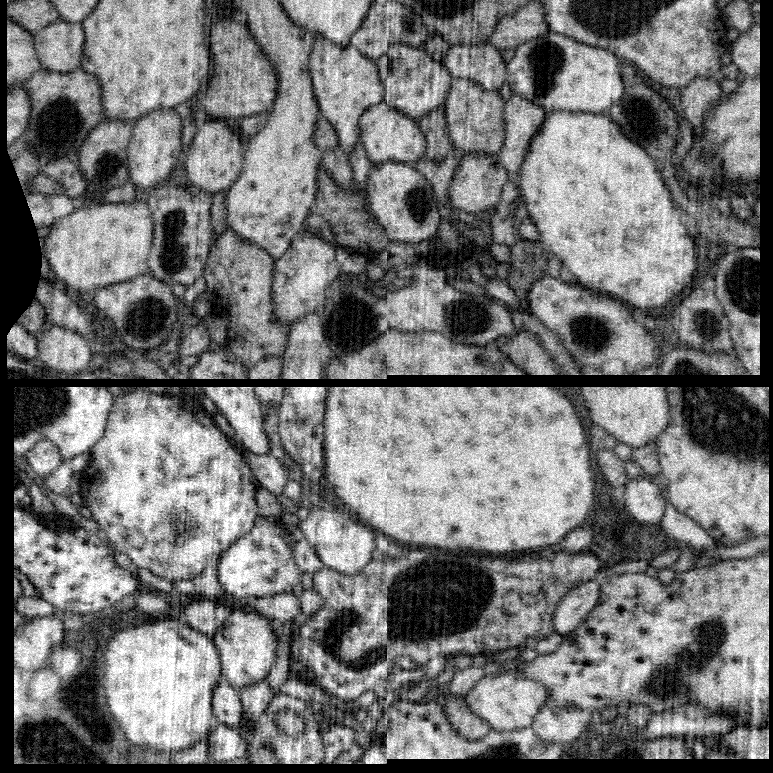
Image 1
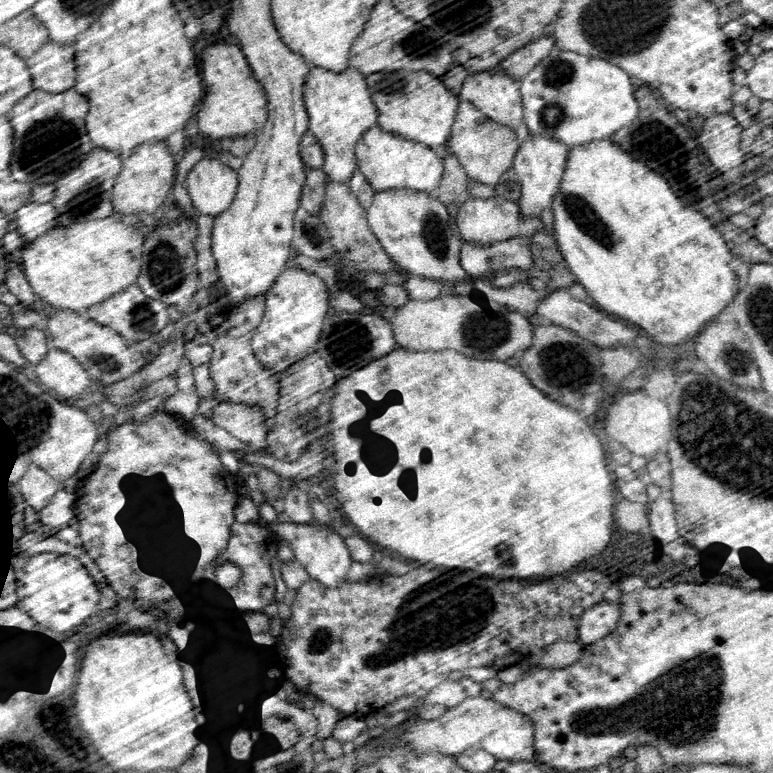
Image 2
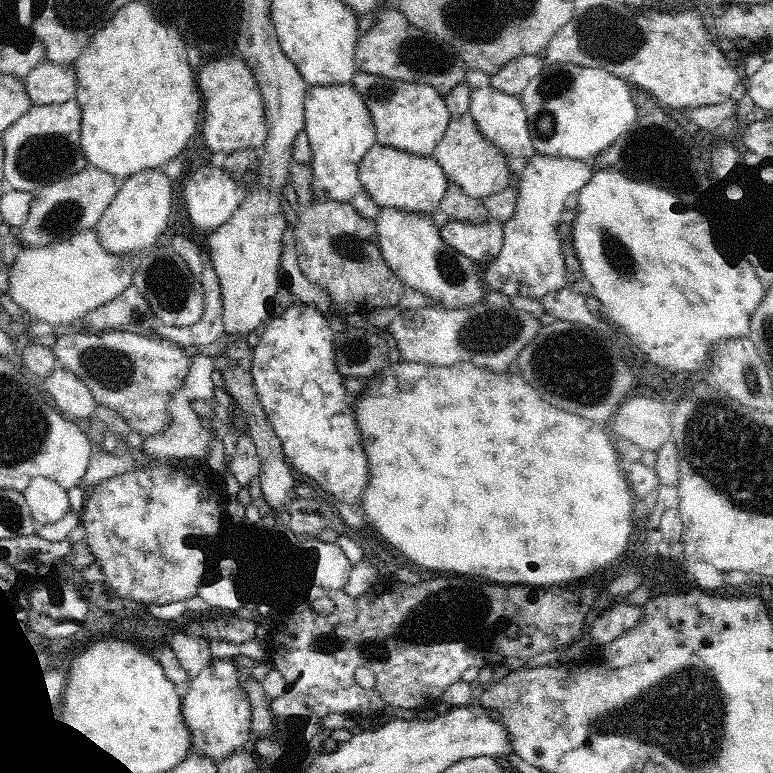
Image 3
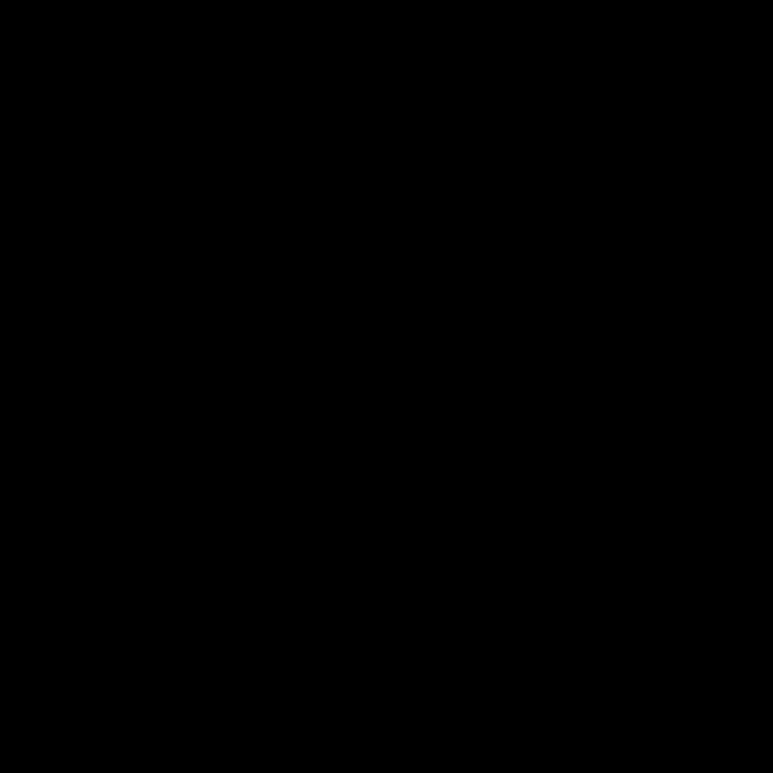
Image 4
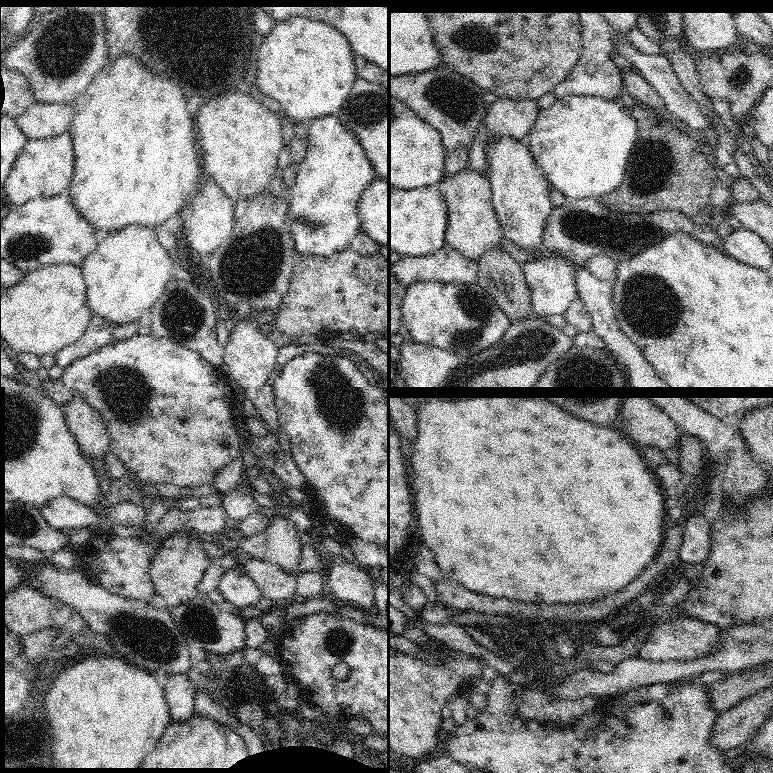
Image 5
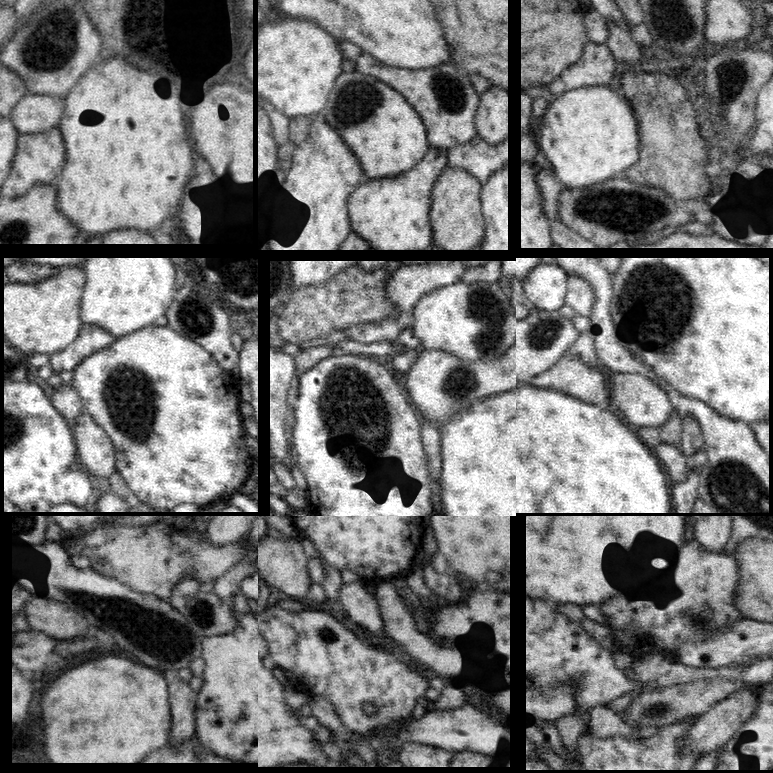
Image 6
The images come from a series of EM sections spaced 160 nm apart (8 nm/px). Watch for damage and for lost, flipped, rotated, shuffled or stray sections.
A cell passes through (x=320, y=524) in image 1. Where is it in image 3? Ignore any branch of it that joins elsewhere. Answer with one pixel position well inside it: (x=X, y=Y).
(x=328, y=565)

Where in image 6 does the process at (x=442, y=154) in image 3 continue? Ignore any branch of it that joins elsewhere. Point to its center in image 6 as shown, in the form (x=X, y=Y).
(x=458, y=226)

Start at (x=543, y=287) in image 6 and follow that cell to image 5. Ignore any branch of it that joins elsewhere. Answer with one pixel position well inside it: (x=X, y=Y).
(x=553, y=282)

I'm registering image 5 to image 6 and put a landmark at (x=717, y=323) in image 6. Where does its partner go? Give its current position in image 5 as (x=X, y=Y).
(x=726, y=338)

